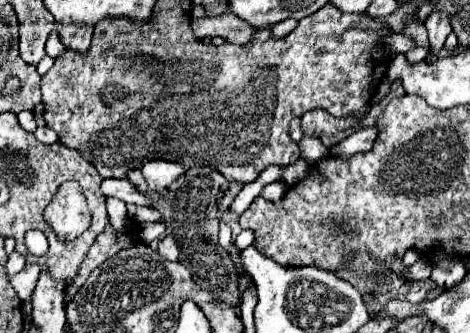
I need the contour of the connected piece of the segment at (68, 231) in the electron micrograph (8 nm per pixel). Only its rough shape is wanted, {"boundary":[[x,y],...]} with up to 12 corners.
{"boundary":[[59,187],[45,219],[59,239],[75,239],[91,225],[81,187]]}

